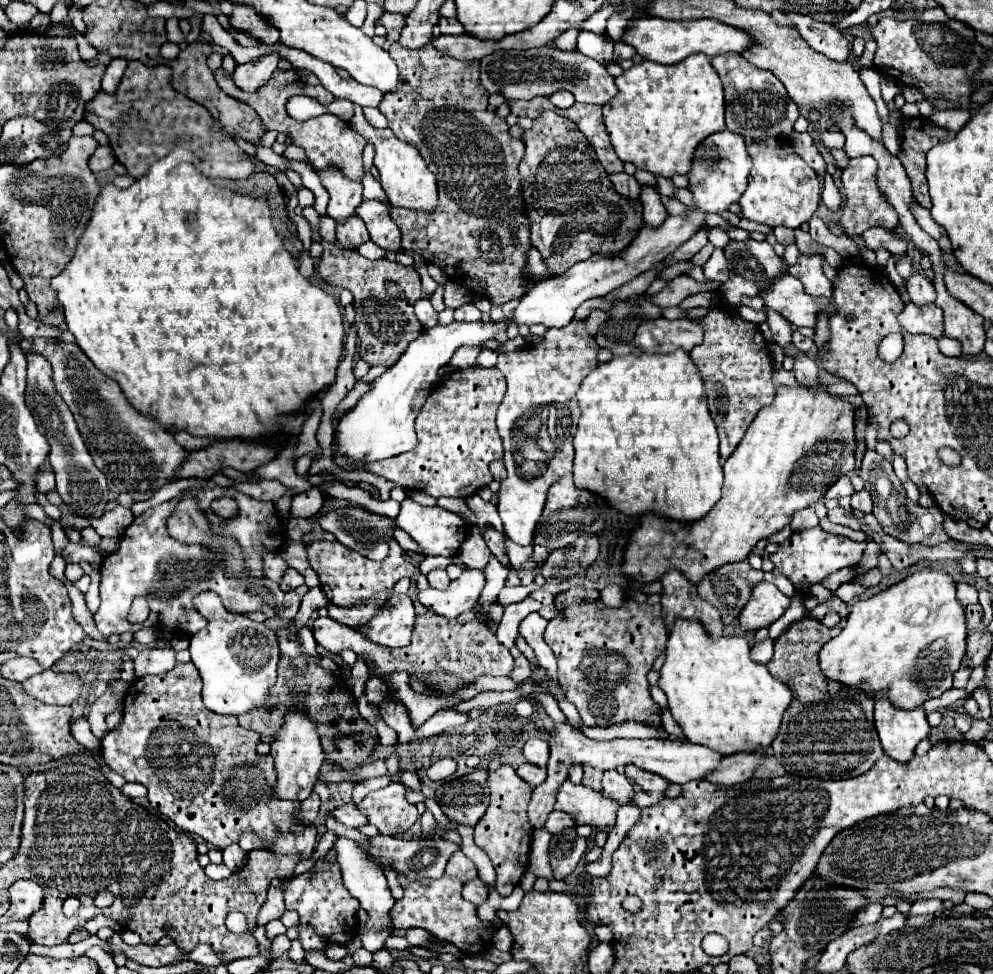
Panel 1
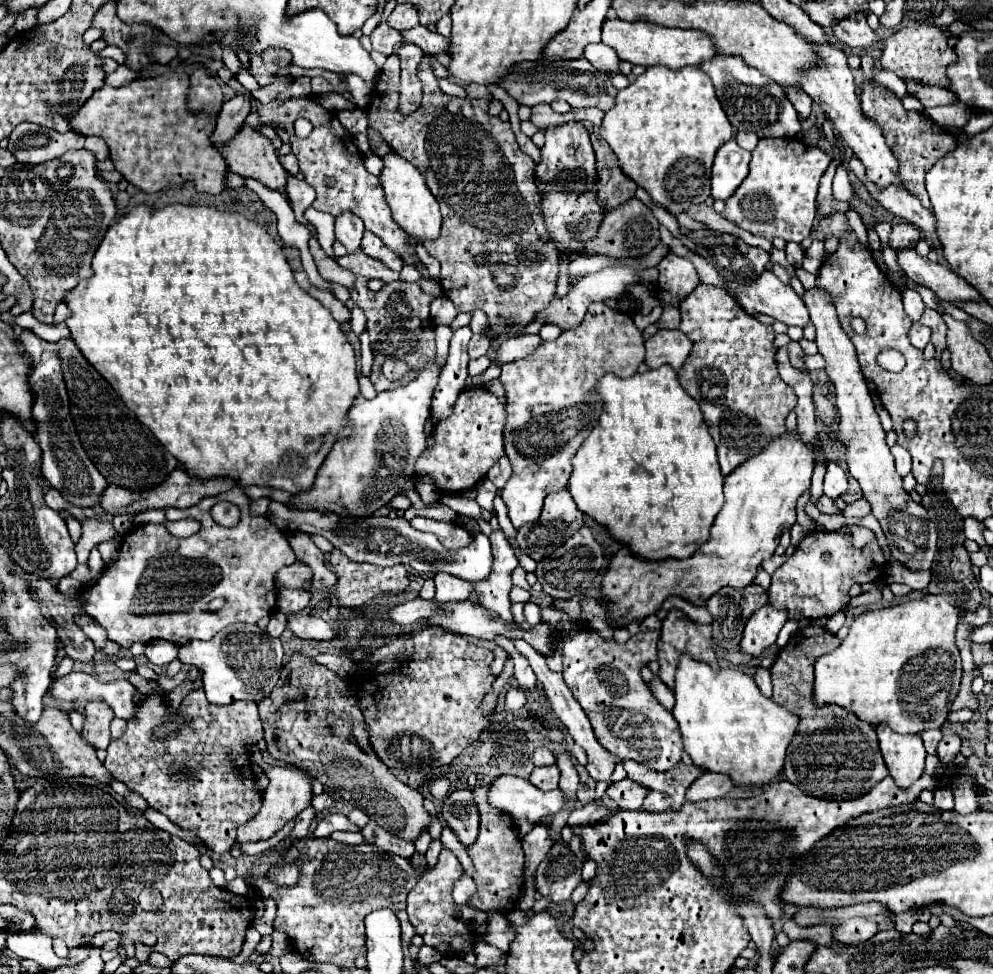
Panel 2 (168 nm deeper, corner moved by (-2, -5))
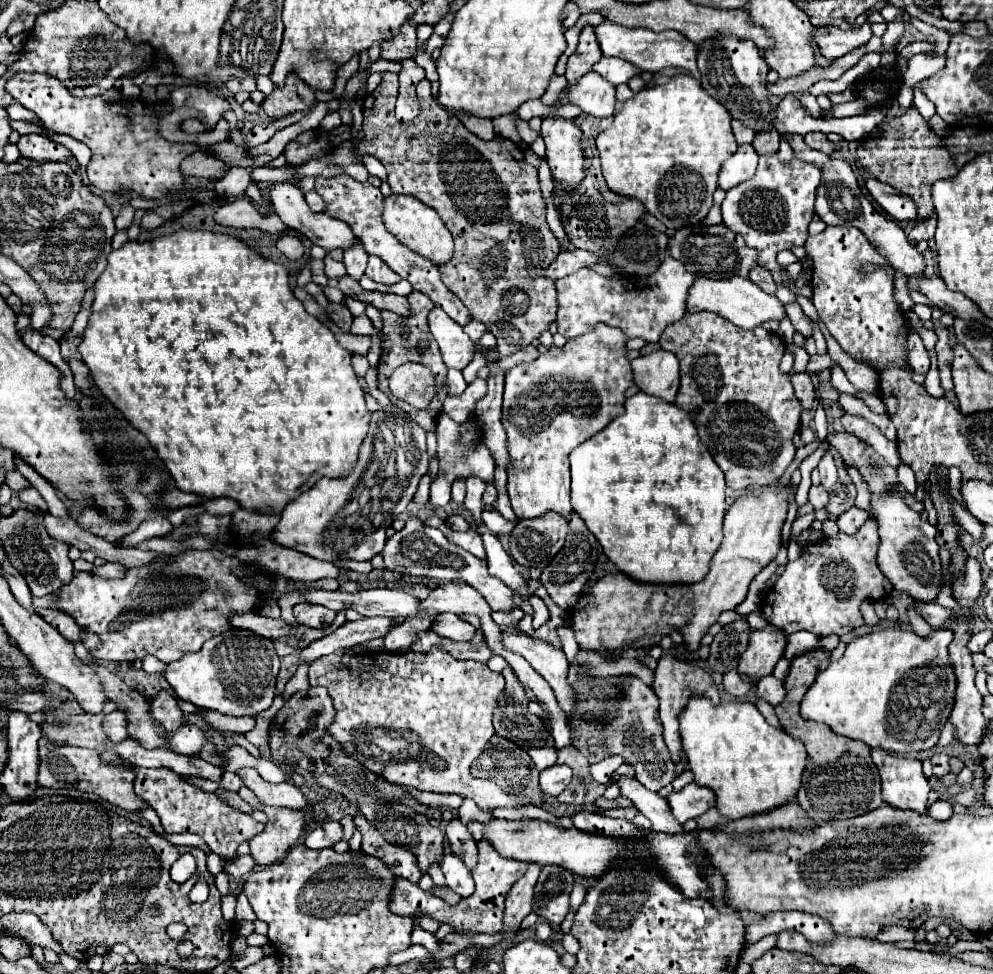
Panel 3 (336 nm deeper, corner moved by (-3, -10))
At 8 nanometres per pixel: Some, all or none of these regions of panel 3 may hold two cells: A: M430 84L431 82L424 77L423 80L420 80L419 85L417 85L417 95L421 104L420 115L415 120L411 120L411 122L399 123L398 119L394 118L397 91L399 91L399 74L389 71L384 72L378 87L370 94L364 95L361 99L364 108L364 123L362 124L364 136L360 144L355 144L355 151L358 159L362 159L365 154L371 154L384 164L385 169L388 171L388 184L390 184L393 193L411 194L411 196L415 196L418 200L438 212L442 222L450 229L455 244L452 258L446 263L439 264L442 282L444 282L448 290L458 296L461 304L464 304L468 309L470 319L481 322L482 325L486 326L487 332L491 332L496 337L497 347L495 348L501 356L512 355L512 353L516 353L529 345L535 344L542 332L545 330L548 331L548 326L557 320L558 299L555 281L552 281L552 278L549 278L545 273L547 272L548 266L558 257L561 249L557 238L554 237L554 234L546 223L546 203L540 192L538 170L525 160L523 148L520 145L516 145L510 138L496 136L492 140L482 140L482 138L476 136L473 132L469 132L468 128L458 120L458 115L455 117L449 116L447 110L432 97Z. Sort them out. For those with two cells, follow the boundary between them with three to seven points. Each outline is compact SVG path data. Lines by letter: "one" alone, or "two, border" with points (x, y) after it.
A: one

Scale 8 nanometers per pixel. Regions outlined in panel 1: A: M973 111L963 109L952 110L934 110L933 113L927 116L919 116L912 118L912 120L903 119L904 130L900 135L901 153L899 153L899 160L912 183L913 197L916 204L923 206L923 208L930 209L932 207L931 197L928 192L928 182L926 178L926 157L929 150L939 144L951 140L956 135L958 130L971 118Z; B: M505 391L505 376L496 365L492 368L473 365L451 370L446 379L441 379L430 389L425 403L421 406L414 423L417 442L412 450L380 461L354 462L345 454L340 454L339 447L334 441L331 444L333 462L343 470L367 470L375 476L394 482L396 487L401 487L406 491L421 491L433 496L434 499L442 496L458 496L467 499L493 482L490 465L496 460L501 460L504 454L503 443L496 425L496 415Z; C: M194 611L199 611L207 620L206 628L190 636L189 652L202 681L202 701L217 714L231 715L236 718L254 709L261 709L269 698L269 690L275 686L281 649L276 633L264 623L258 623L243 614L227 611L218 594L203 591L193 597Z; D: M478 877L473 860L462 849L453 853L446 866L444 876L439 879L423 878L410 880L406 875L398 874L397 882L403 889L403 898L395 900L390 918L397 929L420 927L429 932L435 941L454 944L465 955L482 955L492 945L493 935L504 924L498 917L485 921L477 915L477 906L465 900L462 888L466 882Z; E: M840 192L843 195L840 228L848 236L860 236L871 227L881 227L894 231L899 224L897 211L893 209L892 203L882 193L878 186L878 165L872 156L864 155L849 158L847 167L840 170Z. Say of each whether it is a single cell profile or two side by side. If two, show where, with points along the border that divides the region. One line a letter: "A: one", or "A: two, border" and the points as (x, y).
A: two, border (925, 116), (937, 125), (955, 133)
B: one
C: one
D: one
E: one

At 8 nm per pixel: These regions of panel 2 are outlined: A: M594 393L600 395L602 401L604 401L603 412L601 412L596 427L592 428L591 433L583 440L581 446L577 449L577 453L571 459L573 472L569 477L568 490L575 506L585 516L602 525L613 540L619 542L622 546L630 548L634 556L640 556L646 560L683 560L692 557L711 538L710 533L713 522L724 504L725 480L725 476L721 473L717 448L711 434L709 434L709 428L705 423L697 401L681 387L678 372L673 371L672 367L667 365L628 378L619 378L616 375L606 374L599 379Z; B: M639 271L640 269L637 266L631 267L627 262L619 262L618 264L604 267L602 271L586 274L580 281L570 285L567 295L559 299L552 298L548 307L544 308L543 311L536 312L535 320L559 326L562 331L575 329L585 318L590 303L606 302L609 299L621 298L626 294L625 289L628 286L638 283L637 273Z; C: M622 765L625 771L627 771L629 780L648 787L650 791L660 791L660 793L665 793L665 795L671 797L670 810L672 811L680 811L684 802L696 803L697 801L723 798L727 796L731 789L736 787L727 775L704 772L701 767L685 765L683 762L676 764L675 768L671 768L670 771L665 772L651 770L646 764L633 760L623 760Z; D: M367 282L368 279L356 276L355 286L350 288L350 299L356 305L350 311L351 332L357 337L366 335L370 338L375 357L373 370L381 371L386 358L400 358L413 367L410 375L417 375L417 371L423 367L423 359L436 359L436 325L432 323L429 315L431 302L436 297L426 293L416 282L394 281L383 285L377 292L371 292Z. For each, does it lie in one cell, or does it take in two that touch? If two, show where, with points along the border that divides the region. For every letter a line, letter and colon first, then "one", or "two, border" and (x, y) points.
A: one
B: one
C: two, border (704, 772), (686, 789), (684, 795), (686, 801)
D: two, border (356, 306), (365, 315), (365, 334)

